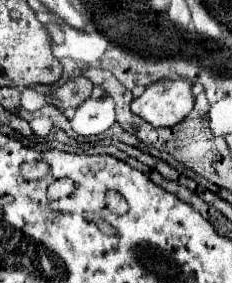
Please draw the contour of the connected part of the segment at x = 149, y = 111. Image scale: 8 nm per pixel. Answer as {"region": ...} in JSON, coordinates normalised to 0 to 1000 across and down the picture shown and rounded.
{"region":[[[793,276],[690,283],[569,353],[569,396],[664,452],[759,445],[819,403],[828,375],[828,297]]]}

